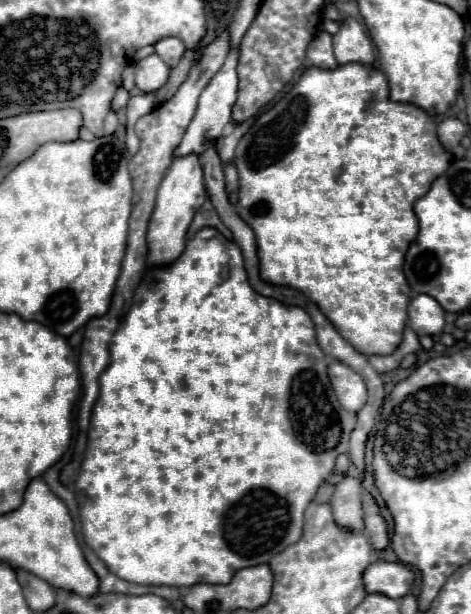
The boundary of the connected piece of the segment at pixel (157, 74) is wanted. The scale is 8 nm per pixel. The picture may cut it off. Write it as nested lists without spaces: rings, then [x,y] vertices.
[[[151,54],[135,64],[135,84],[145,94],[163,88],[167,78],[169,78],[169,66],[157,54]]]

